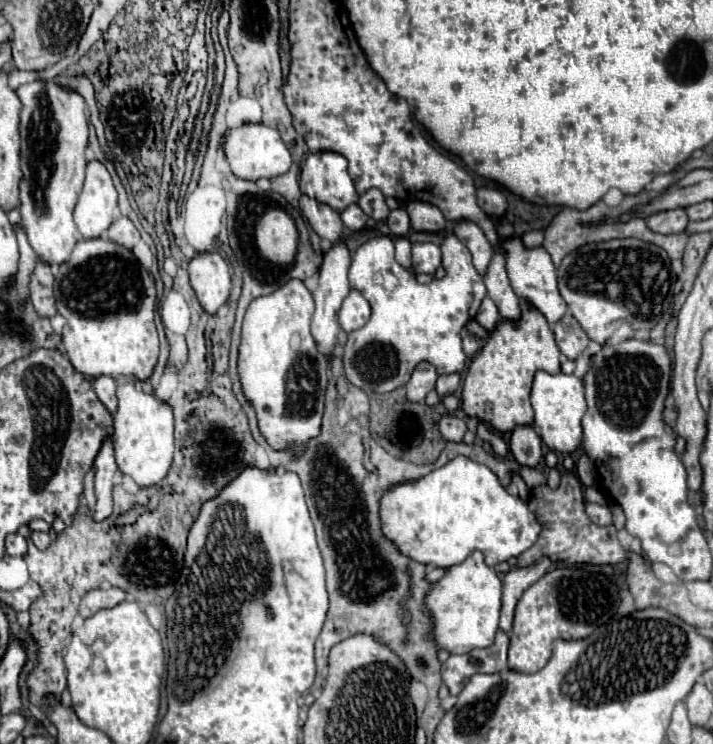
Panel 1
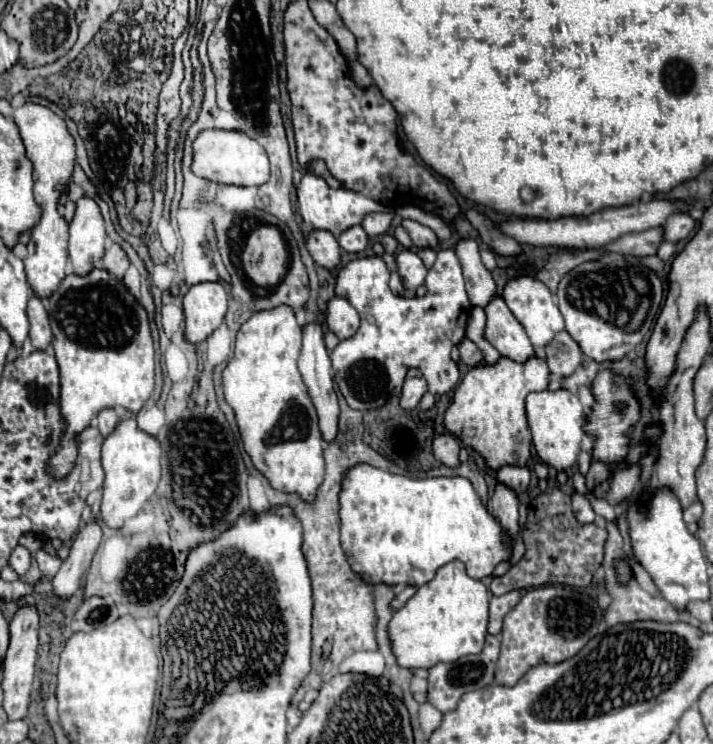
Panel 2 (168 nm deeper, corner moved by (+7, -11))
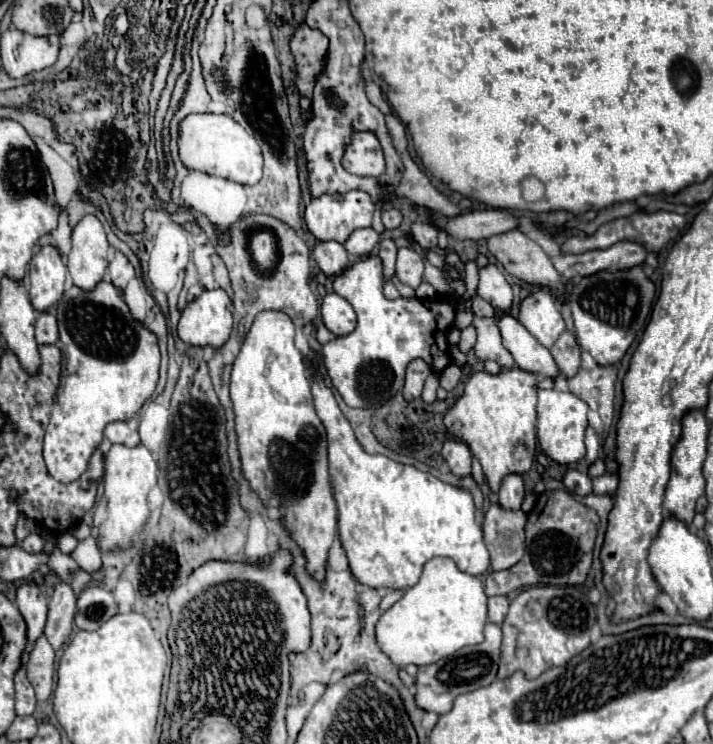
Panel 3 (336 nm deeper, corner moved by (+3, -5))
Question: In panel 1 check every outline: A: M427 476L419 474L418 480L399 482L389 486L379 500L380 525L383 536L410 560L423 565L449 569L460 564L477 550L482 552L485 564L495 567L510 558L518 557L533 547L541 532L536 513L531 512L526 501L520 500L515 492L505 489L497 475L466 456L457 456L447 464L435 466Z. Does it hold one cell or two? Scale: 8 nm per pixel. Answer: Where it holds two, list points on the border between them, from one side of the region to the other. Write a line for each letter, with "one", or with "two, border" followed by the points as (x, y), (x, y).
A: one

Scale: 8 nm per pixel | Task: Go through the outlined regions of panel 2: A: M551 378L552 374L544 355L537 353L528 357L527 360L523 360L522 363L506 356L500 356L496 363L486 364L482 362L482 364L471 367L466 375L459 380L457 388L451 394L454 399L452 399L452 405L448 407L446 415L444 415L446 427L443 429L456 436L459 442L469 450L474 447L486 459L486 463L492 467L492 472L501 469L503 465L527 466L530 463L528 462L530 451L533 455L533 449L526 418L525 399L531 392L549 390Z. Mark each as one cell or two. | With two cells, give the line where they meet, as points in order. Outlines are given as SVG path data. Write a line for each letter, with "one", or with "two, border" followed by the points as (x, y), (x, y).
A: one

